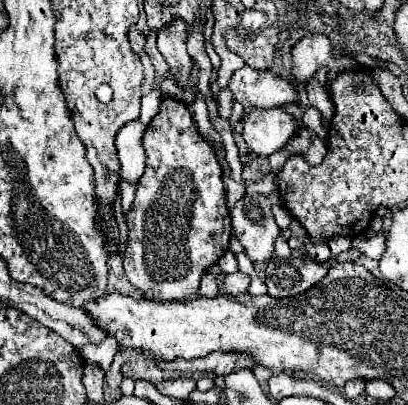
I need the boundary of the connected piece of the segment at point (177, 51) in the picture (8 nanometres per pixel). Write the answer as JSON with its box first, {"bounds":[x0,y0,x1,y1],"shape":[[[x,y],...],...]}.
{"bounds":[158,21,192,87],"shape":[[[176,21],[174,25],[168,25],[164,31],[158,33],[158,51],[170,65],[170,71],[174,75],[174,81],[178,87],[190,85],[190,71],[192,71],[192,59],[186,53],[186,25],[182,21]]]}

